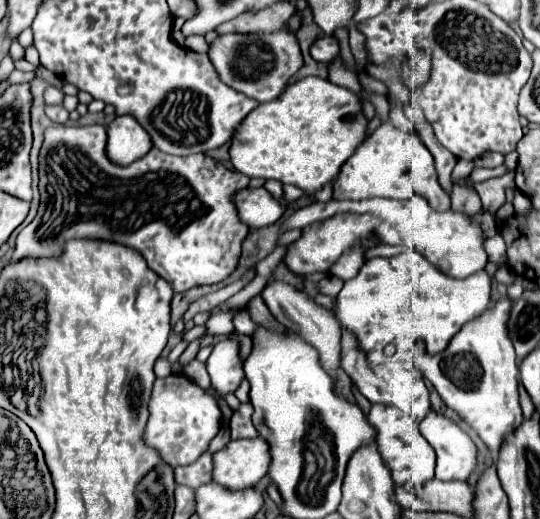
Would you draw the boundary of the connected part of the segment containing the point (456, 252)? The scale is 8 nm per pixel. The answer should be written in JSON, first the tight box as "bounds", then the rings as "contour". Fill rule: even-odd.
{"bounds":[300,196,488,278],"contour":[[[412,196],[410,200],[388,200],[388,198],[370,198],[370,200],[330,200],[330,202],[314,202],[300,210],[388,210],[388,222],[392,222],[402,234],[410,248],[424,254],[424,258],[436,266],[442,274],[452,278],[466,278],[478,270],[482,270],[488,262],[488,256],[482,248],[482,230],[470,222],[468,214],[446,210],[436,212],[428,206],[422,196]]]}

